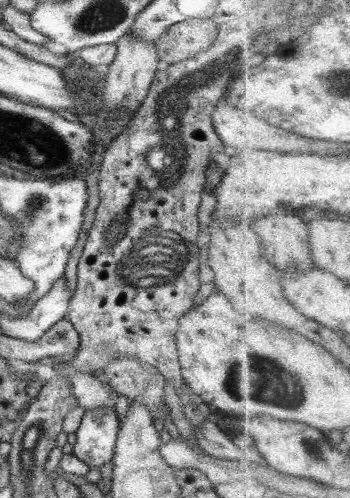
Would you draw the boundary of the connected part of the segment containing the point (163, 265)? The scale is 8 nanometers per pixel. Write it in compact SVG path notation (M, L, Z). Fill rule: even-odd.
M217 40L214 42L208 50L198 52L192 58L184 60L184 62L176 62L172 64L170 68L166 68L163 71L157 71L152 84L150 84L150 92L148 96L144 98L144 102L140 105L140 108L134 114L134 118L128 128L124 130L119 136L111 139L110 146L104 146L100 150L102 152L102 163L100 170L100 179L98 181L98 190L100 203L96 209L94 222L92 227L88 231L88 238L85 242L83 253L79 259L78 264L78 281L76 290L73 292L71 298L71 304L66 312L65 318L68 319L74 328L78 331L80 336L80 346L78 347L76 357L71 360L70 366L82 371L84 373L90 373L94 375L96 371L104 370L106 363L112 359L112 357L128 355L131 361L142 362L142 364L150 365L152 368L156 368L165 377L165 380L172 384L173 388L177 392L192 390L186 380L182 377L182 368L179 360L179 354L177 350L177 343L175 342L175 334L178 330L178 319L182 318L188 310L194 306L194 296L198 292L200 285L203 281L199 277L200 260L198 254L200 254L200 248L196 245L198 240L198 234L200 234L200 222L198 221L198 207L200 206L200 198L202 191L204 191L204 184L206 184L206 177L204 171L212 171L211 165L215 157L220 157L224 153L228 153L229 149L226 144L220 140L217 136L213 125L211 124L211 114L216 107L216 103L220 99L224 98L228 83L234 76L234 73L240 67L238 62L238 49L232 46L234 42L226 40ZM152 150L165 150L166 154L170 158L174 158L174 166L166 166L160 170L160 174L155 169L152 169L146 158Z

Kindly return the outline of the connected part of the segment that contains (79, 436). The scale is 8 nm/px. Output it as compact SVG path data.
M115 405L87 410L72 436L72 455L92 470L99 470L113 458L119 428Z

